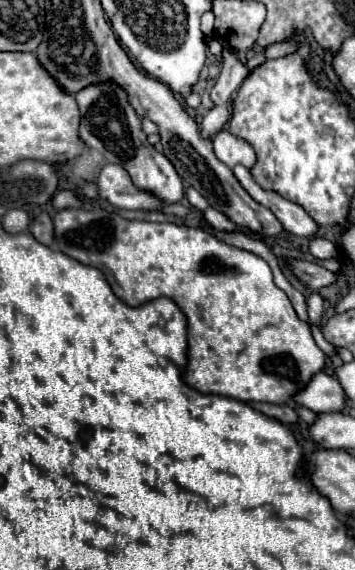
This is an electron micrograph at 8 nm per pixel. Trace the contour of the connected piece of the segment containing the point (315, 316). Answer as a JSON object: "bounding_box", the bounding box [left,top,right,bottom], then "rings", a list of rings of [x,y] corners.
{"bounding_box":[307,293,323,327],"rings":[[[313,293],[311,297],[307,297],[307,309],[309,309],[309,321],[317,327],[321,327],[321,317],[323,317],[323,299],[321,295]]]}

